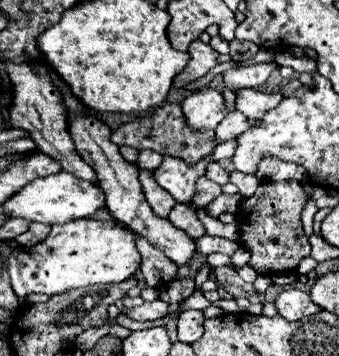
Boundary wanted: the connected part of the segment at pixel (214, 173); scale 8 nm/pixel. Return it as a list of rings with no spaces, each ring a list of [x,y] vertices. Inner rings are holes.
[[[210,162],[210,164],[208,164],[208,168],[206,168],[206,178],[212,180],[212,182],[216,182],[216,184],[220,184],[220,186],[228,184],[228,172],[226,172],[218,162]]]

